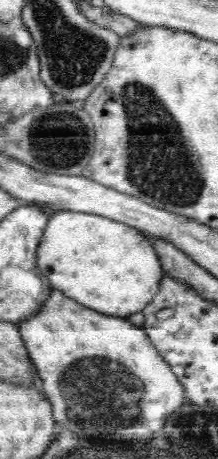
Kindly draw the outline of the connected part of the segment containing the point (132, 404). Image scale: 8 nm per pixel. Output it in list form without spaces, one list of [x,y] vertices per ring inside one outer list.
[[[50,288],[39,312],[17,326],[31,362],[43,381],[44,394],[52,406],[52,416],[71,434],[77,433],[90,439],[113,436],[149,440],[165,428],[169,415],[187,402],[175,373],[158,354],[146,331],[131,324],[128,319],[100,314],[67,298],[63,291]]]

